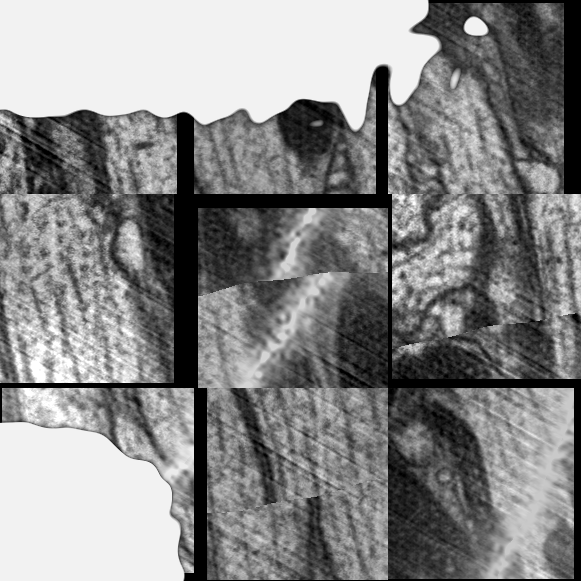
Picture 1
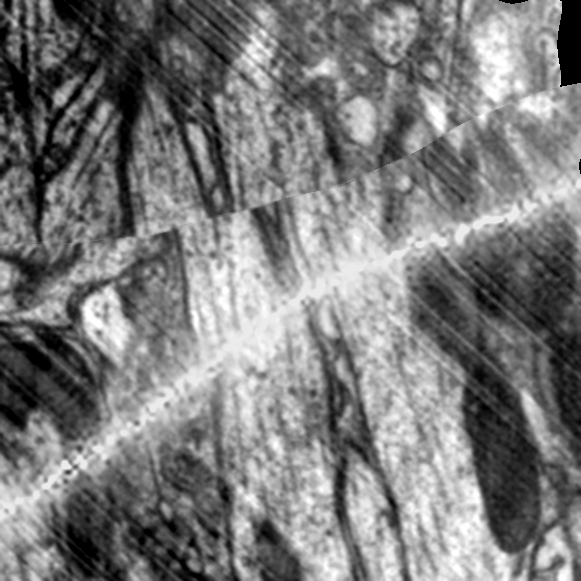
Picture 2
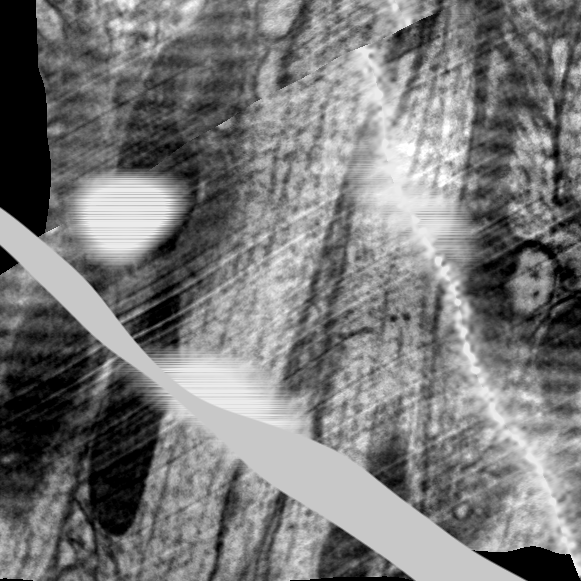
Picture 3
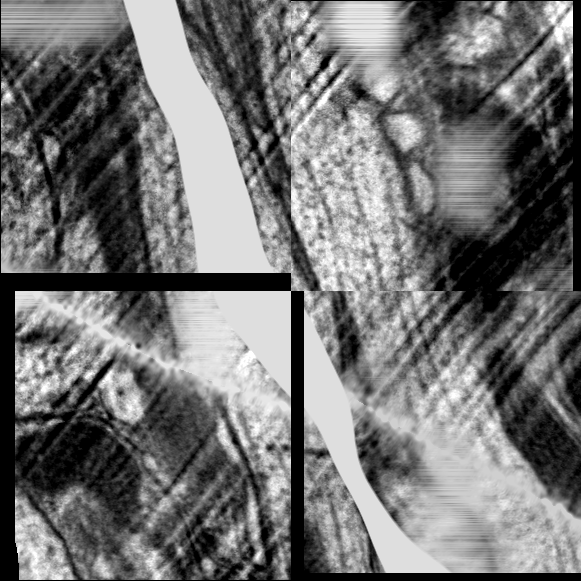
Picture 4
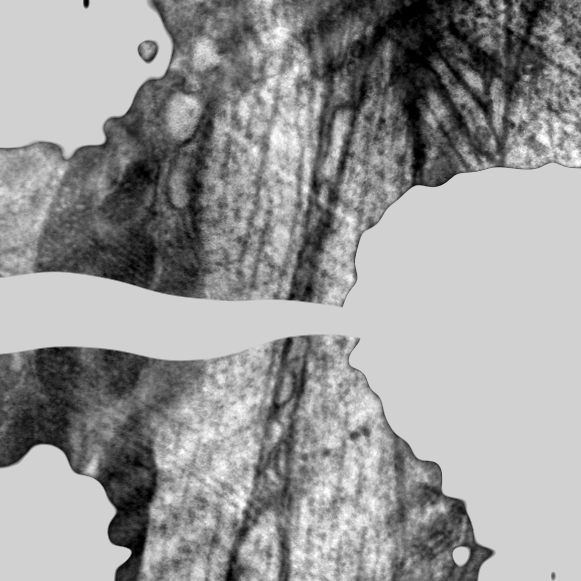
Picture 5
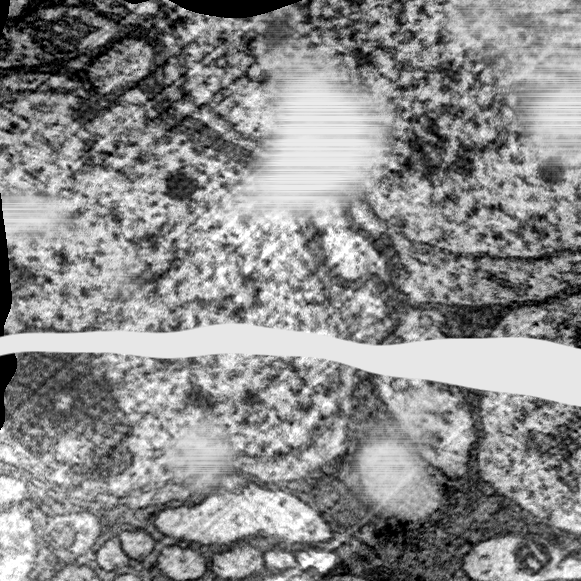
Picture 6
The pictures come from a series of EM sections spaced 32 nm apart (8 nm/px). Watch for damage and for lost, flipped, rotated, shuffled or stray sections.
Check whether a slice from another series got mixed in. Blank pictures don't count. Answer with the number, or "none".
6

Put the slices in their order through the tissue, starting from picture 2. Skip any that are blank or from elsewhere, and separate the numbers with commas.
2, 5, 3, 4, 1

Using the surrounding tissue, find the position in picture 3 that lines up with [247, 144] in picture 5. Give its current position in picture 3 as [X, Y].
[348, 34]

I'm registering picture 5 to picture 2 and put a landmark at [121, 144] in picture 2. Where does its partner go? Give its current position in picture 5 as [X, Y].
[417, 130]

